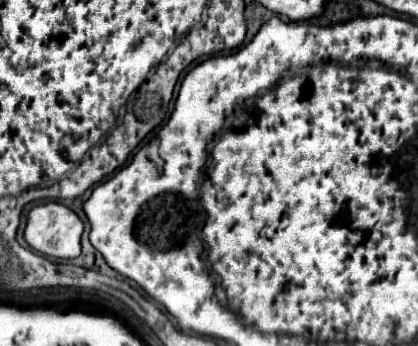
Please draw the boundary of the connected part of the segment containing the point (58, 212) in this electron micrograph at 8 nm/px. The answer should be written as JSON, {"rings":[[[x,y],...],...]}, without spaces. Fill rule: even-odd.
{"rings":[[[49,201],[35,205],[29,215],[27,215],[27,225],[25,225],[25,241],[39,253],[47,257],[57,257],[57,259],[75,259],[81,253],[81,233],[83,233],[83,223],[81,219],[65,205]]]}

